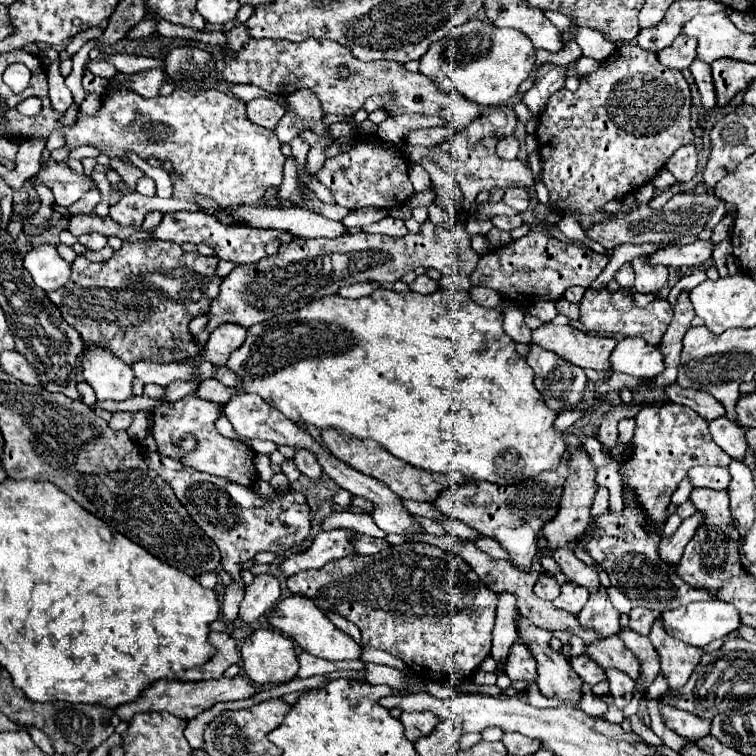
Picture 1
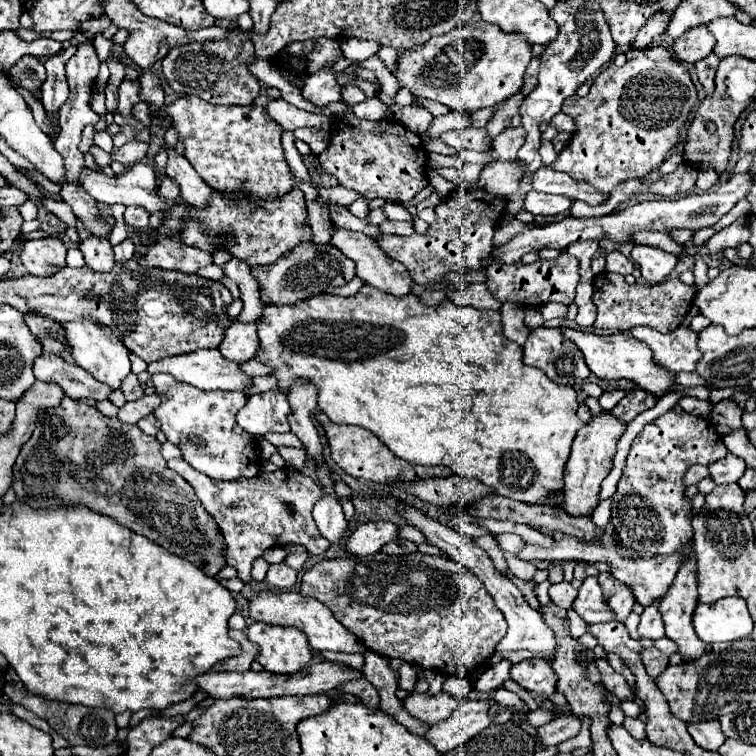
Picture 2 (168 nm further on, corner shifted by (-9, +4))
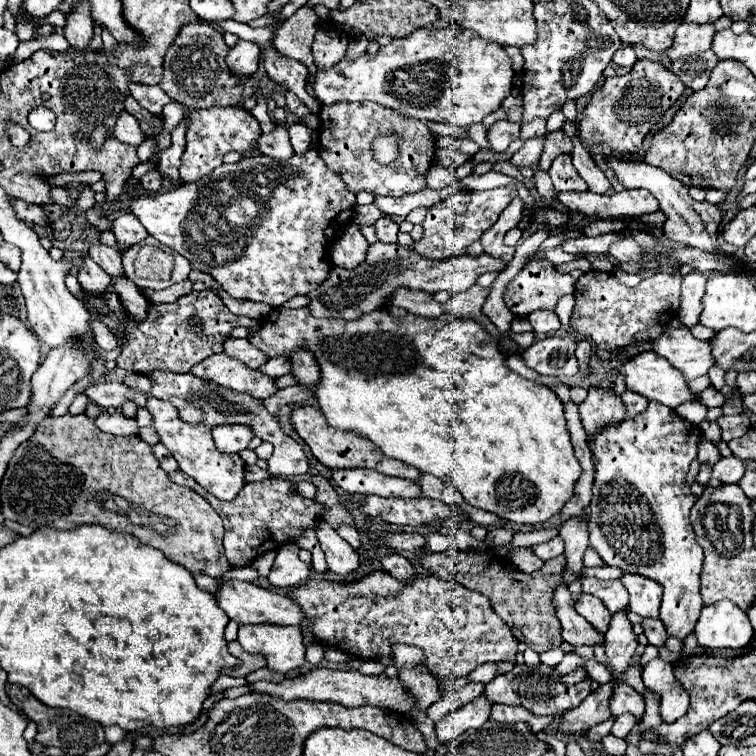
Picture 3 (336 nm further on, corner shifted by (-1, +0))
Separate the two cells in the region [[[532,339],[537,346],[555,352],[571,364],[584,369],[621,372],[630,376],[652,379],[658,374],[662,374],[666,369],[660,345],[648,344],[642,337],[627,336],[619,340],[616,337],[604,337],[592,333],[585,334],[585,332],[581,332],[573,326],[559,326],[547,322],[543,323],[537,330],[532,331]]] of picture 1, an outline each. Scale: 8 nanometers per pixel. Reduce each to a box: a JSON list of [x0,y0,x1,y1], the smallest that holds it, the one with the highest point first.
[[532,323,619,371],[610,336,666,378]]

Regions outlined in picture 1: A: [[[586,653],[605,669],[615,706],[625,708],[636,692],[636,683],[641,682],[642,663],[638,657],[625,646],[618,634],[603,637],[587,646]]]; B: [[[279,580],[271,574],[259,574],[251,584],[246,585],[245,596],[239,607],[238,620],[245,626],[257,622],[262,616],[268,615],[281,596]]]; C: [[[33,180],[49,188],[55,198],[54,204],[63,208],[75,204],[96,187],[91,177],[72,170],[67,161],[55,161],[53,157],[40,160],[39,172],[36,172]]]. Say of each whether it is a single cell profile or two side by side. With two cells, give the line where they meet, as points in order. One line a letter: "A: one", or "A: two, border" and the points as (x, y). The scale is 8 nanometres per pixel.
A: two, border (605, 669), (607, 667), (615, 667), (627, 673), (636, 682)
B: one
C: one

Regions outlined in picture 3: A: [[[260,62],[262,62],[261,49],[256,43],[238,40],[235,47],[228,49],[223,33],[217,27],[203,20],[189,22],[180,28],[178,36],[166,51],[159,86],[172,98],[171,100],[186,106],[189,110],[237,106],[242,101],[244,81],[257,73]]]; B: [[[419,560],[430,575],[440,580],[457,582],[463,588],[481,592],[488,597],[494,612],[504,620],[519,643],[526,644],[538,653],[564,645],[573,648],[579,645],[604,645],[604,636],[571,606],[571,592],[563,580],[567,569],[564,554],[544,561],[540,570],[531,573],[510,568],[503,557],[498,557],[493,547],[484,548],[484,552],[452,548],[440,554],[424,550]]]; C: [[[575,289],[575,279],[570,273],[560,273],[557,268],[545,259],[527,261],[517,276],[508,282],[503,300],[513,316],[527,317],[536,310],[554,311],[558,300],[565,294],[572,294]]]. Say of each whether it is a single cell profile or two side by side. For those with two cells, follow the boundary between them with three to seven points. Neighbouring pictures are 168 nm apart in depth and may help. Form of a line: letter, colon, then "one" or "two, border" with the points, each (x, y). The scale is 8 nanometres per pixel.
A: two, border (229, 49), (224, 61), (234, 74), (244, 80)
B: two, border (564, 584), (562, 583), (552, 593), (552, 606), (561, 626), (561, 638), (564, 644)
C: one

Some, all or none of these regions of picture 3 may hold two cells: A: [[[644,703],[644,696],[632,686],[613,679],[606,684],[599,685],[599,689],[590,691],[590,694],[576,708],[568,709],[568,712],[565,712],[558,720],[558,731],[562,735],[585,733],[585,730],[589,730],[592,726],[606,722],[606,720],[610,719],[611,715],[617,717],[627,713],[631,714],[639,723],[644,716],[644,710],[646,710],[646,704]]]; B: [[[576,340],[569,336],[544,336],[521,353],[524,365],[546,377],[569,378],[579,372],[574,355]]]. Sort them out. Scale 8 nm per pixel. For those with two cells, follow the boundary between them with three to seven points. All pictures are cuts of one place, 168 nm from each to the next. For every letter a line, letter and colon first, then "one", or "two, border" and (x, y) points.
A: two, border (617, 681), (609, 698), (611, 714)
B: one

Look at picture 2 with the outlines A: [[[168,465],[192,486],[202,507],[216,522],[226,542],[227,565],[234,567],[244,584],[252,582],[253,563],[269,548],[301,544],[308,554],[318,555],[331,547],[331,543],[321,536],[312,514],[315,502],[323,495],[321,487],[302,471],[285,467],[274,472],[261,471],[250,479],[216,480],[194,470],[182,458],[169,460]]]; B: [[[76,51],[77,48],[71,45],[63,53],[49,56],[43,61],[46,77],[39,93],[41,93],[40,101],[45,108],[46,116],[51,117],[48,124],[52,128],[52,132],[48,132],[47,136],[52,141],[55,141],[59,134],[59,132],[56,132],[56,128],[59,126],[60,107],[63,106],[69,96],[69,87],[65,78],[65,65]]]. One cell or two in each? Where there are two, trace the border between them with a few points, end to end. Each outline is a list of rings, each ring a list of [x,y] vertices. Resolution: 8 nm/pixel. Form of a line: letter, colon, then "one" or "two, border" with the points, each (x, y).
A: one
B: one

